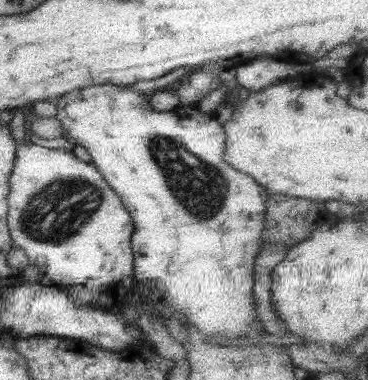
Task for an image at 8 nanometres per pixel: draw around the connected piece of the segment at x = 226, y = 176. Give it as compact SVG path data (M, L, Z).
M102 83L75 89L66 95L56 99L55 107L57 112L55 118L61 123L62 136L72 146L83 147L90 155L91 165L102 174L104 181L110 189L118 195L122 206L130 214L134 231L131 233L130 247L133 255L133 279L143 285L147 293L147 299L156 305L171 305L175 311L181 313L187 323L202 335L218 335L224 333L228 337L242 338L243 335L253 335L251 329L259 322L255 310L255 297L253 296L252 269L254 259L261 250L261 233L265 226L265 207L268 191L260 187L248 174L242 173L231 167L224 159L224 131L215 116L201 112L196 105L190 105L191 110L187 117L180 117L175 109L170 111L154 111L149 108L147 95L134 92L129 85L112 85Z

